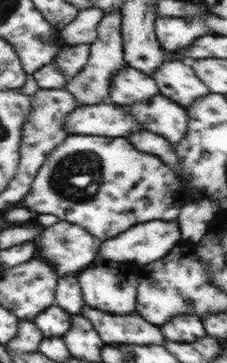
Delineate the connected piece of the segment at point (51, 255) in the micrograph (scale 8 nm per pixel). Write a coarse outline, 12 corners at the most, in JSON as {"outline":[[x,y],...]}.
{"outline":[[61,221],[39,239],[59,275],[85,270],[101,241]]}

